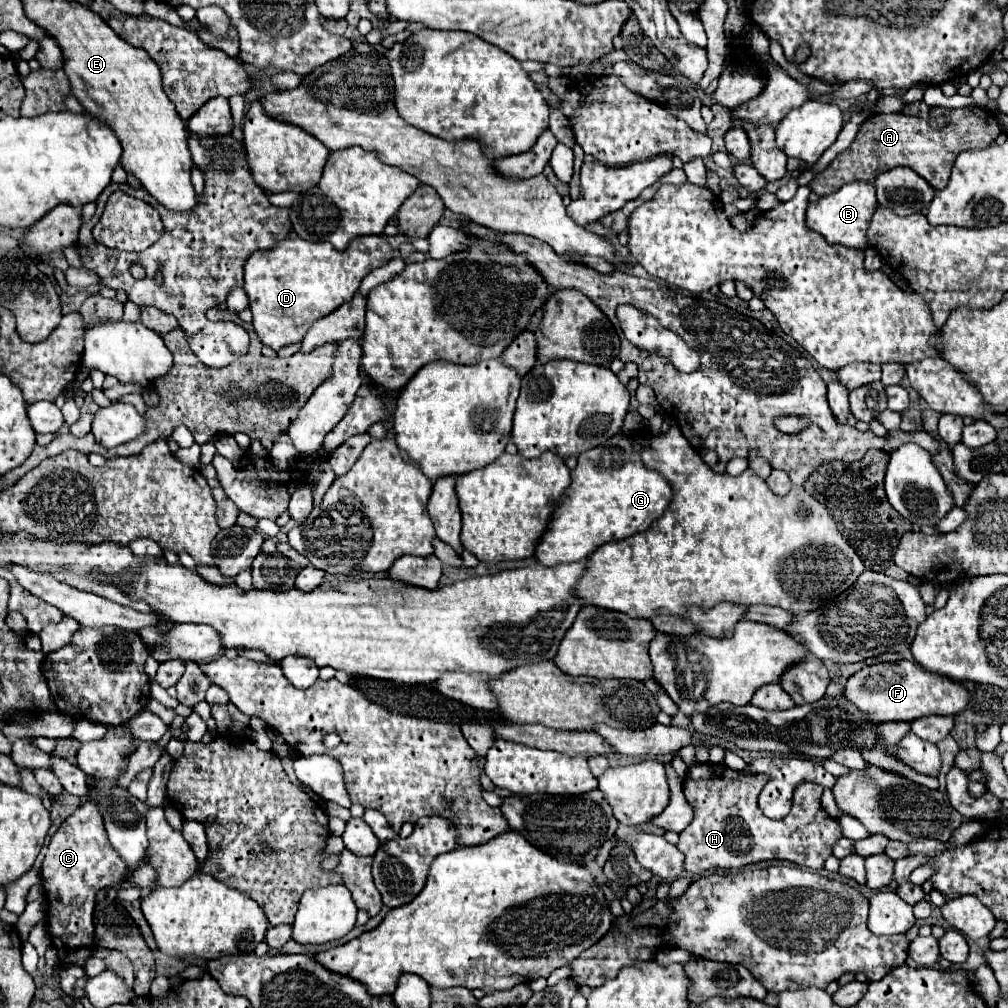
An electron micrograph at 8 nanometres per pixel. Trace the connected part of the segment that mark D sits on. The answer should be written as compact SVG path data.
M382 234L358 236L342 252L330 248L330 242L314 244L302 238L286 238L270 250L256 250L244 266L244 290L250 298L258 338L274 350L300 342L312 322L350 302L362 278L392 258L394 248Z

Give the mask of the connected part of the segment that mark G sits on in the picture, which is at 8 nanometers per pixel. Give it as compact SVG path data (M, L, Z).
M616 434L602 446L578 456L578 466L572 470L572 484L566 490L564 502L554 510L548 532L536 546L536 558L546 566L586 560L600 546L650 528L668 508L672 494L670 482L644 466L634 440Z

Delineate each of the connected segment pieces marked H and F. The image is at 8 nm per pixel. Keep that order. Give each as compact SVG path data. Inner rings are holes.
M694 764L688 768L688 774L684 778L684 796L690 802L694 810L694 818L688 824L684 832L680 832L680 842L676 844L678 850L686 856L684 870L690 874L704 874L706 870L718 872L718 870L732 870L742 868L746 864L762 862L762 860L790 860L800 866L808 866L814 870L820 870L824 866L824 860L832 854L832 844L842 836L840 826L834 818L830 818L822 806L822 786L804 782L794 790L794 802L792 810L782 820L770 820L762 814L758 808L758 794L766 784L766 774L746 774L732 770L724 764Z
M898 660L898 662L882 662L874 666L866 666L852 674L846 680L846 688L842 690L842 696L848 702L854 702L862 714L870 718L870 722L912 722L922 716L956 716L960 714L968 700L970 694L964 686L958 682L952 682L940 674L932 674L922 670L916 662L908 660Z

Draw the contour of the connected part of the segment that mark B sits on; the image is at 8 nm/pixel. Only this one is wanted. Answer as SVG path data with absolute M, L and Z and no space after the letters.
M848 182L838 192L830 196L822 196L820 200L808 204L806 222L814 232L822 234L830 244L834 242L834 244L844 244L850 248L866 250L868 248L866 230L870 226L870 218L876 208L878 208L878 202L876 202L872 182Z

